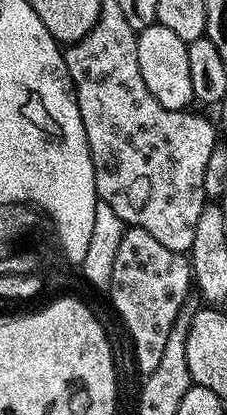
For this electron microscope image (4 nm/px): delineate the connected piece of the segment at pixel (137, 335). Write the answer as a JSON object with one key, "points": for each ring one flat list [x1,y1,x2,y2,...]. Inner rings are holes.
{"points":[[132,225,125,230,122,245,118,245,118,257,114,257,110,294,132,338,141,376,147,377,158,369,162,349,166,349,166,337,170,337,178,313,189,302,188,290,191,292,193,287,192,265,187,254,171,251,142,227]]}

